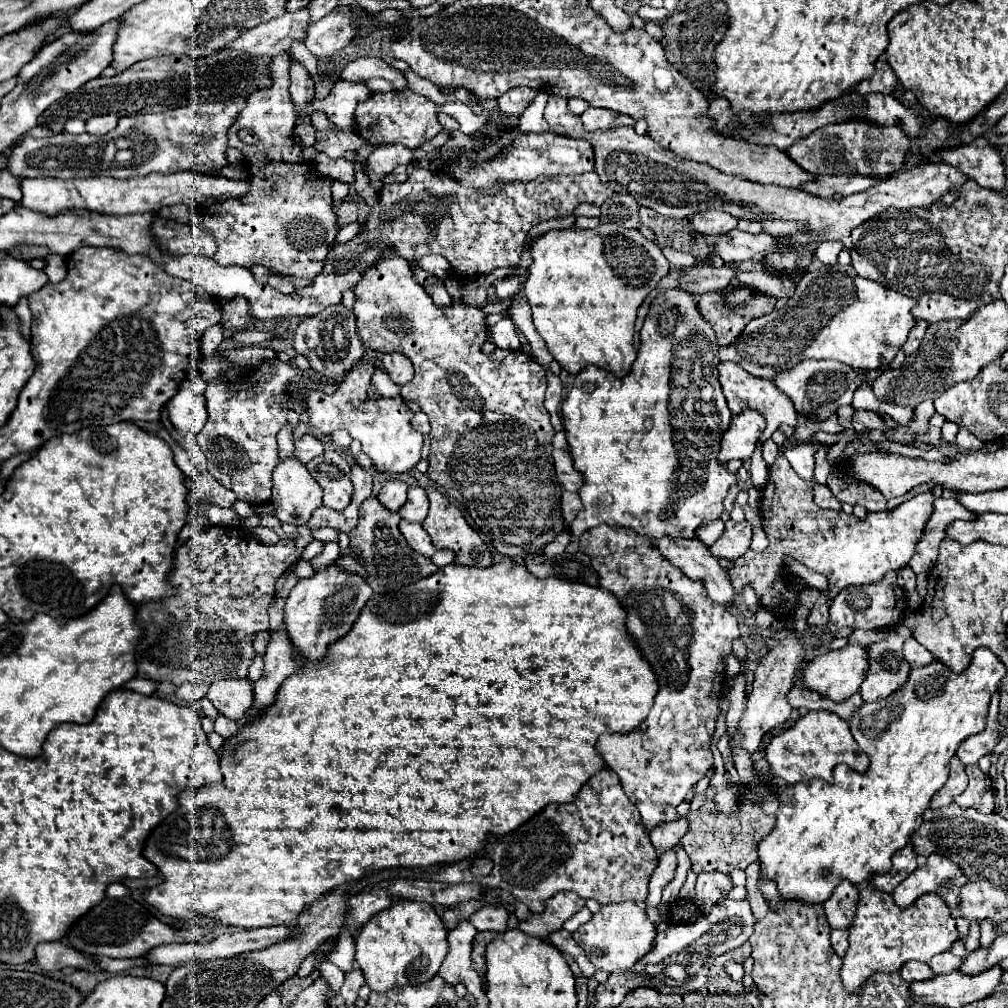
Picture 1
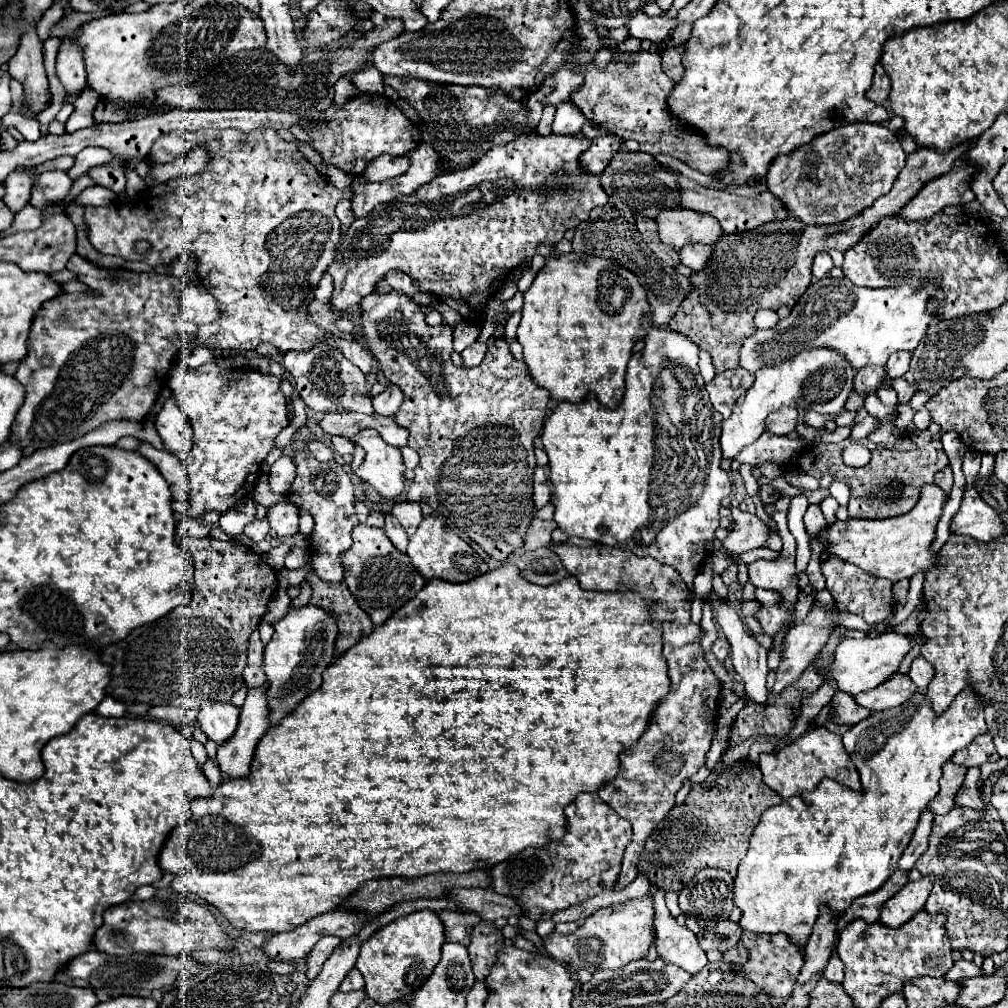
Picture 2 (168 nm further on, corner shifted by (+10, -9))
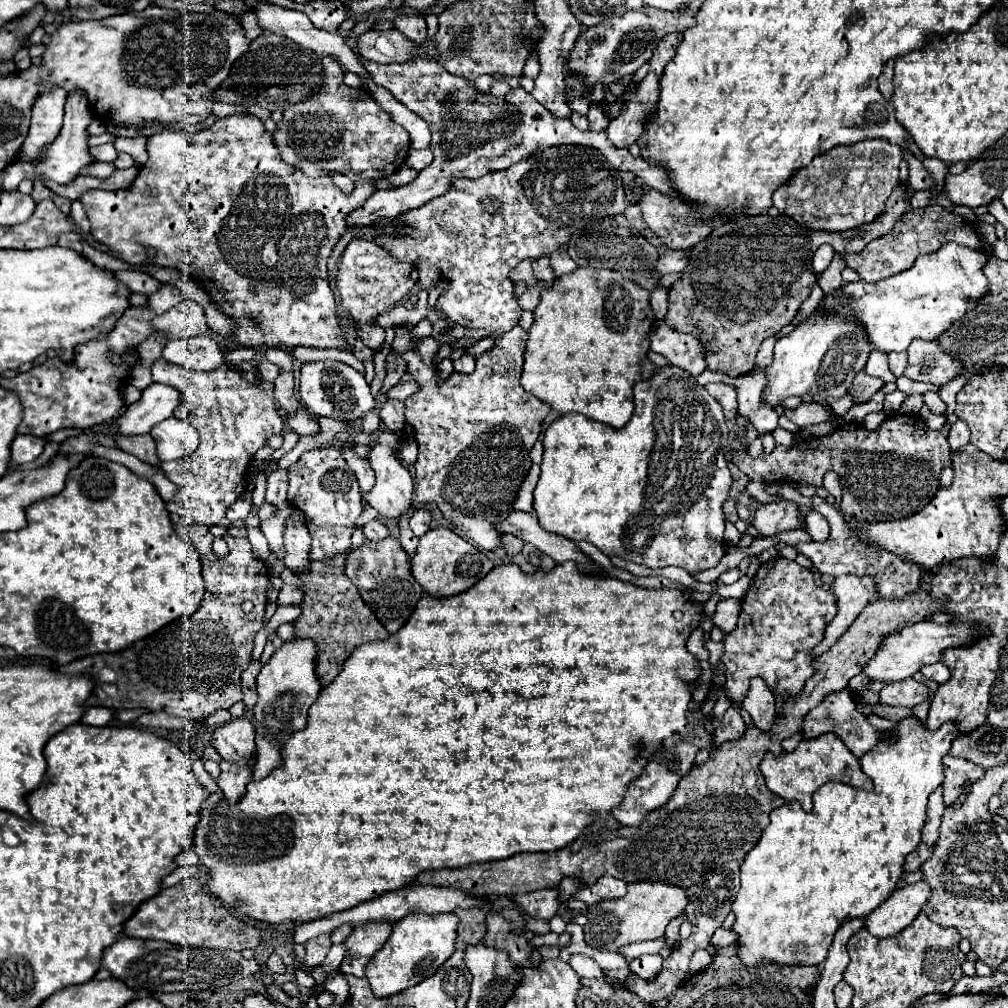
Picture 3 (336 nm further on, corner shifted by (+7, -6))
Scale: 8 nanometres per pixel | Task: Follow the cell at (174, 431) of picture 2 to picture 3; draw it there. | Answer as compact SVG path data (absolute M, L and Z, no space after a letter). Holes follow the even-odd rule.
M178 417L164 419L150 431L150 435L156 441L158 457L162 461L184 459L192 455L198 447L198 433L192 429L190 423Z

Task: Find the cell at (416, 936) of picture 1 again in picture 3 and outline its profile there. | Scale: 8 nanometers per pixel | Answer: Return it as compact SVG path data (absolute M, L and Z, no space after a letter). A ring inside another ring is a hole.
M410 913L392 925L388 941L366 965L366 979L370 981L372 993L376 997L392 997L408 987L418 985L426 977L434 975L436 969L454 953L458 917L454 913L444 915L424 915Z

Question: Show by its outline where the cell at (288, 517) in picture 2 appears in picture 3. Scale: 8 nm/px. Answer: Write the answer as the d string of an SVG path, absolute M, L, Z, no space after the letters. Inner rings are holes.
M288 519L286 529L284 529L284 547L286 547L286 557L284 563L292 571L306 571L308 569L308 551L310 551L310 533L308 527L292 527L292 521Z

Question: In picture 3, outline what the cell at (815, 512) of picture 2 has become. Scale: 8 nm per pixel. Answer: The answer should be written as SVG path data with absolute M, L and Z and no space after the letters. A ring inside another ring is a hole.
M810 511L806 515L806 531L812 535L814 541L826 541L830 535L828 521L818 511Z

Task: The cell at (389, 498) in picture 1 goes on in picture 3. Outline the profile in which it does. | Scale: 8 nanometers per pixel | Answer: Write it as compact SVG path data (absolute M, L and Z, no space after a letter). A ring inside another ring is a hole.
M374 519L374 521L364 525L364 535L366 535L368 541L378 541L378 539L388 537L390 531L388 531L388 527L380 519Z

